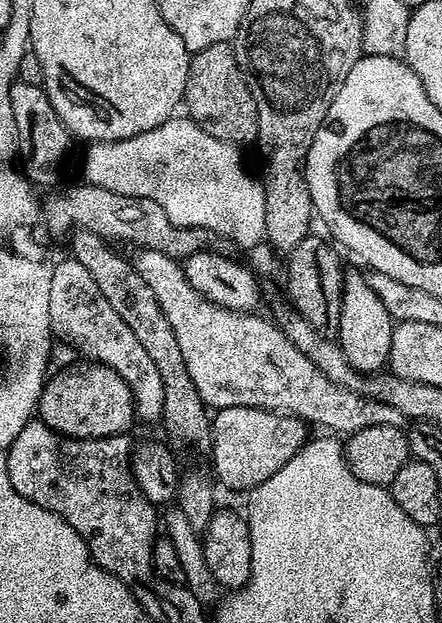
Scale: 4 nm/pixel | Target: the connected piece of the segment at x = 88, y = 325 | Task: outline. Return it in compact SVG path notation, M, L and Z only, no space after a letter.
M65 258L65 260L57 259L54 263L54 275L52 280L50 281L50 318L52 319L52 331L55 333L57 337L65 336L66 339L69 340L72 344L77 344L78 347L81 348L82 351L85 352L85 357L91 358L93 361L99 362L101 364L107 364L108 367L112 368L118 374L122 374L122 378L125 382L130 386L130 390L132 391L132 397L134 398L134 402L136 403L136 414L137 417L141 421L143 420L154 420L154 422L159 421L163 414L163 382L162 377L158 374L158 369L154 366L153 359L146 354L145 347L138 342L137 335L130 330L130 327L126 326L125 322L122 321L121 315L117 313L110 306L110 303L107 302L105 295L102 294L96 282L94 282L94 278L91 277L89 270L86 270L82 264L74 259Z

